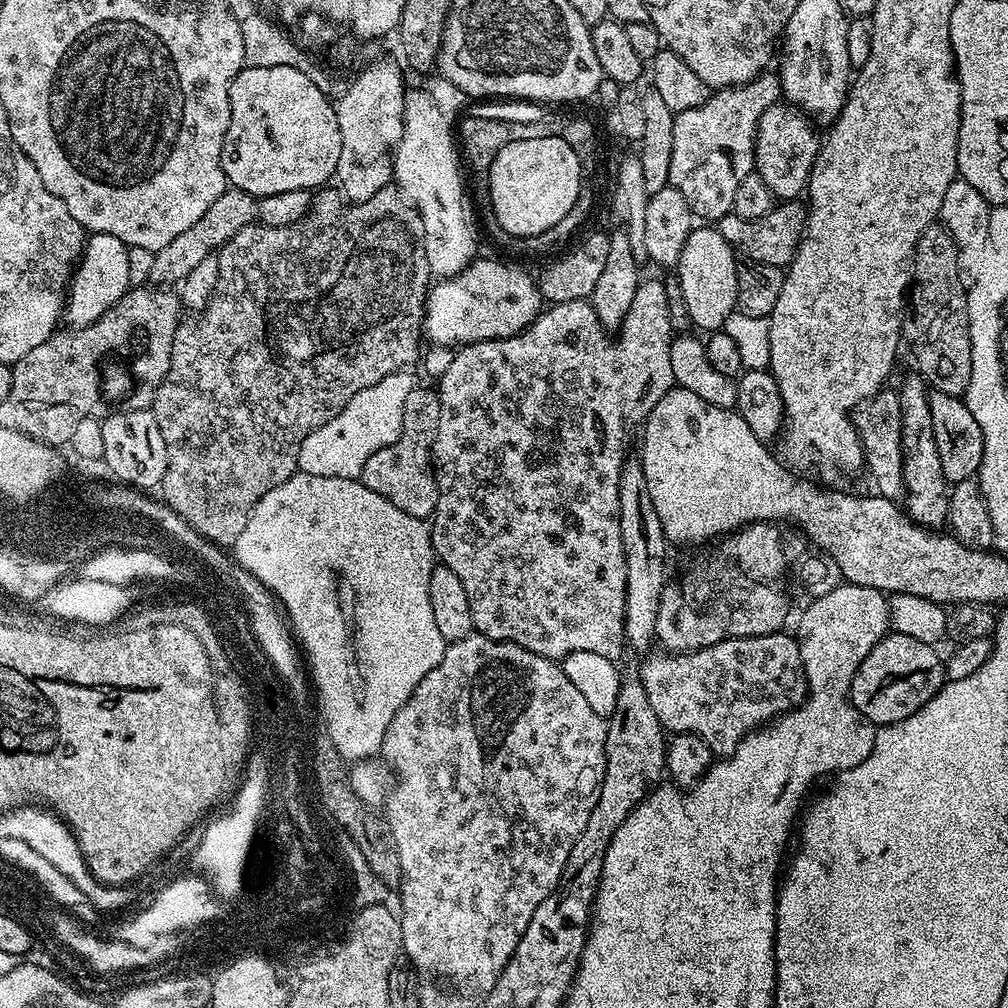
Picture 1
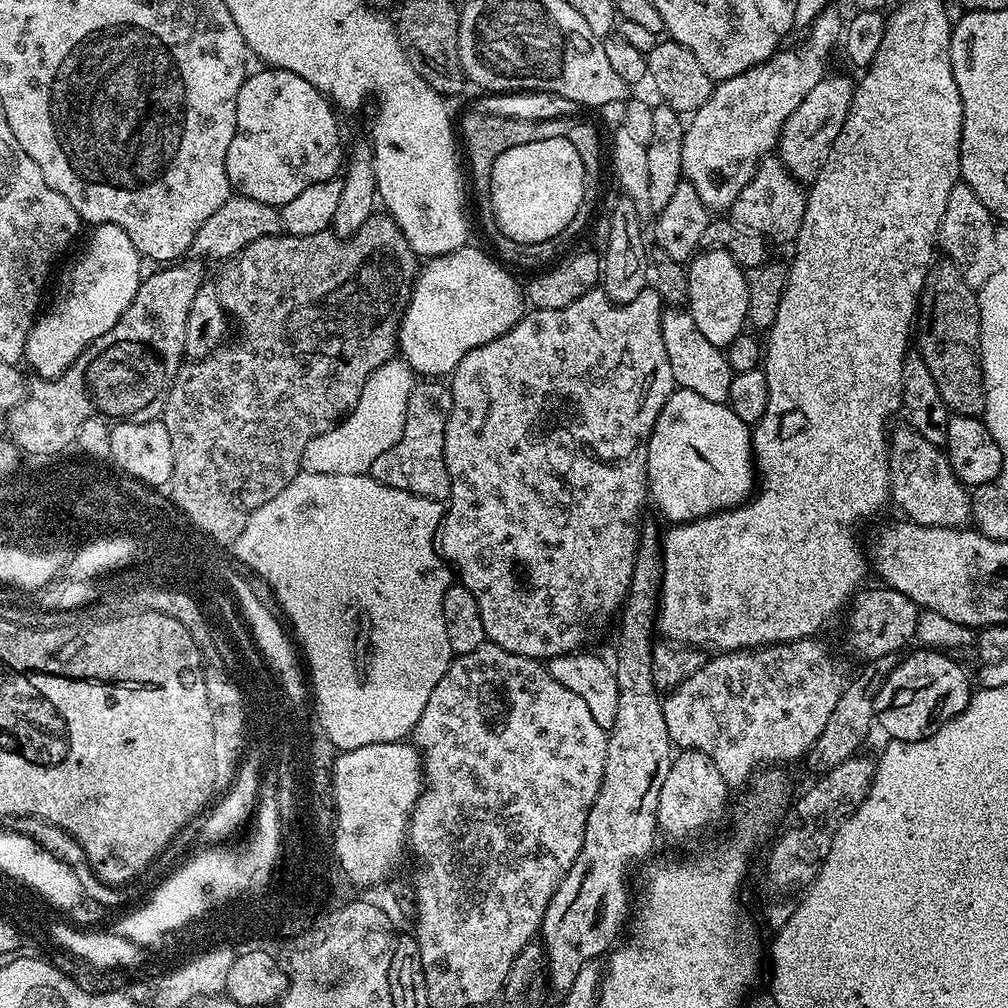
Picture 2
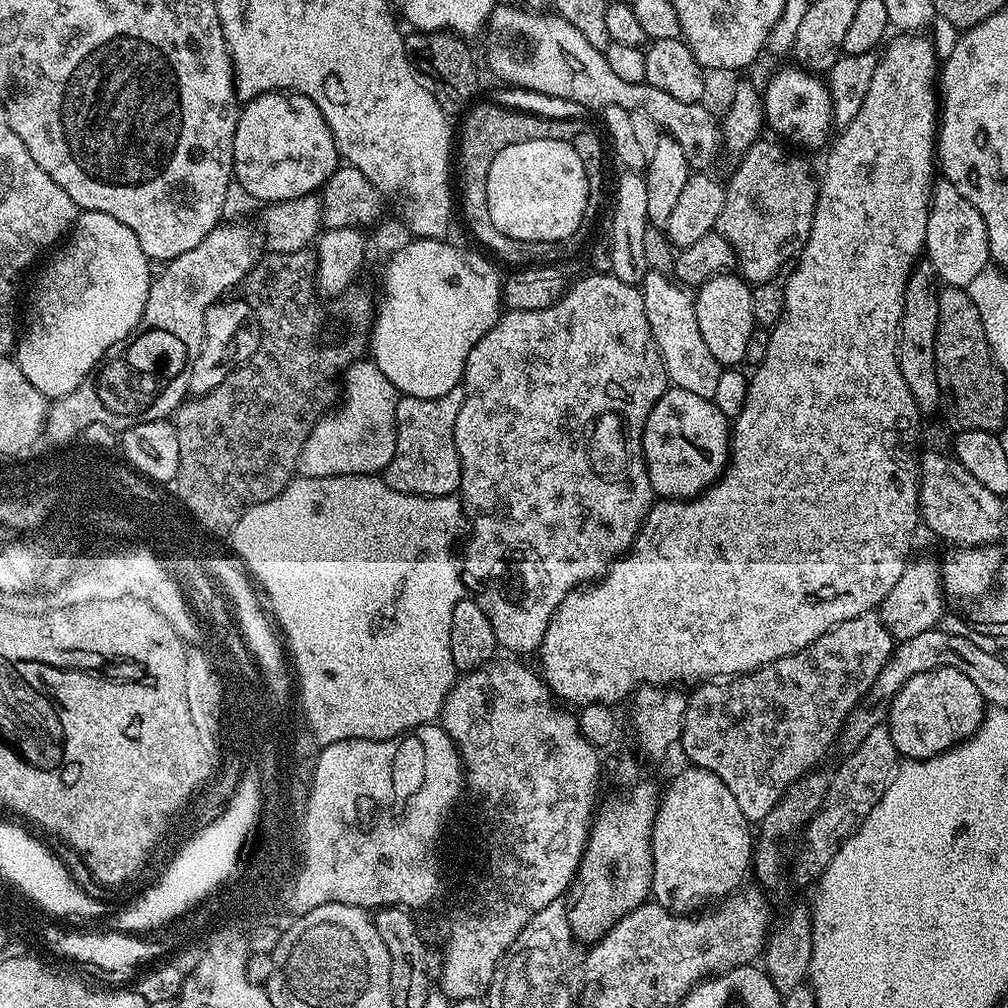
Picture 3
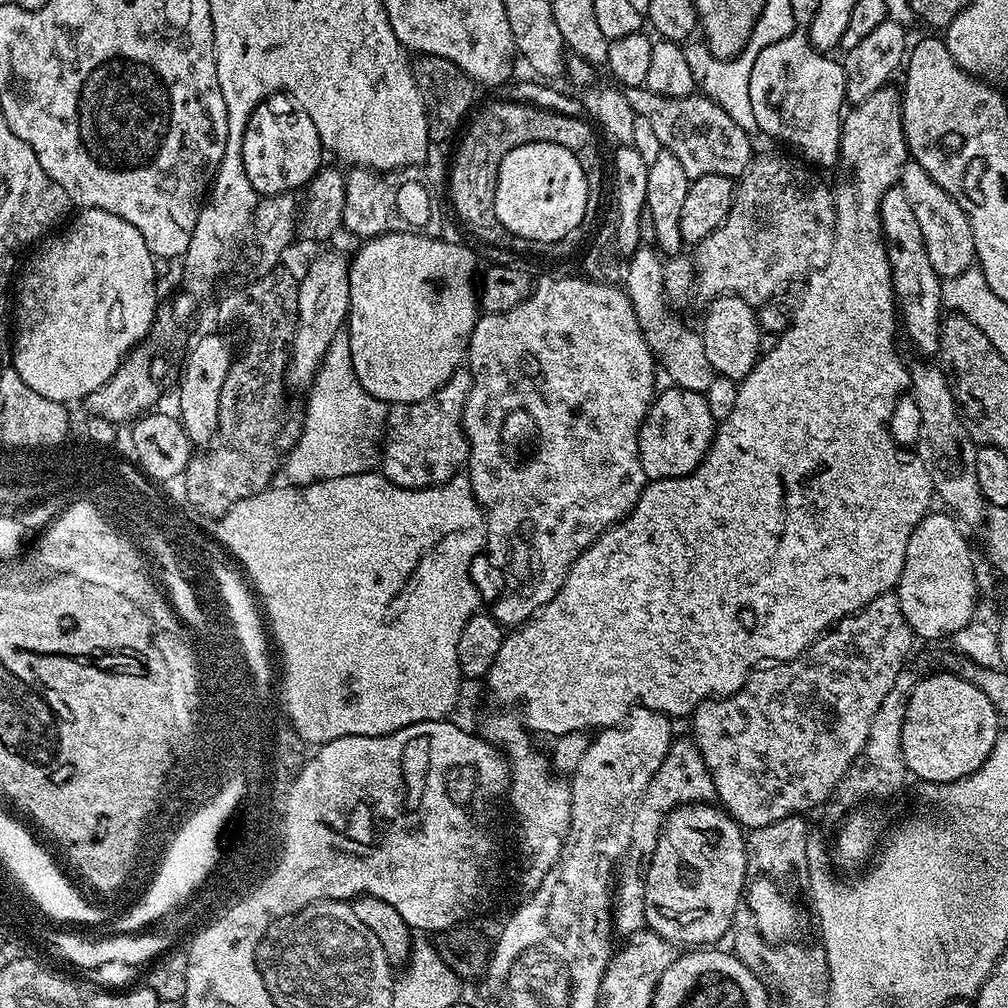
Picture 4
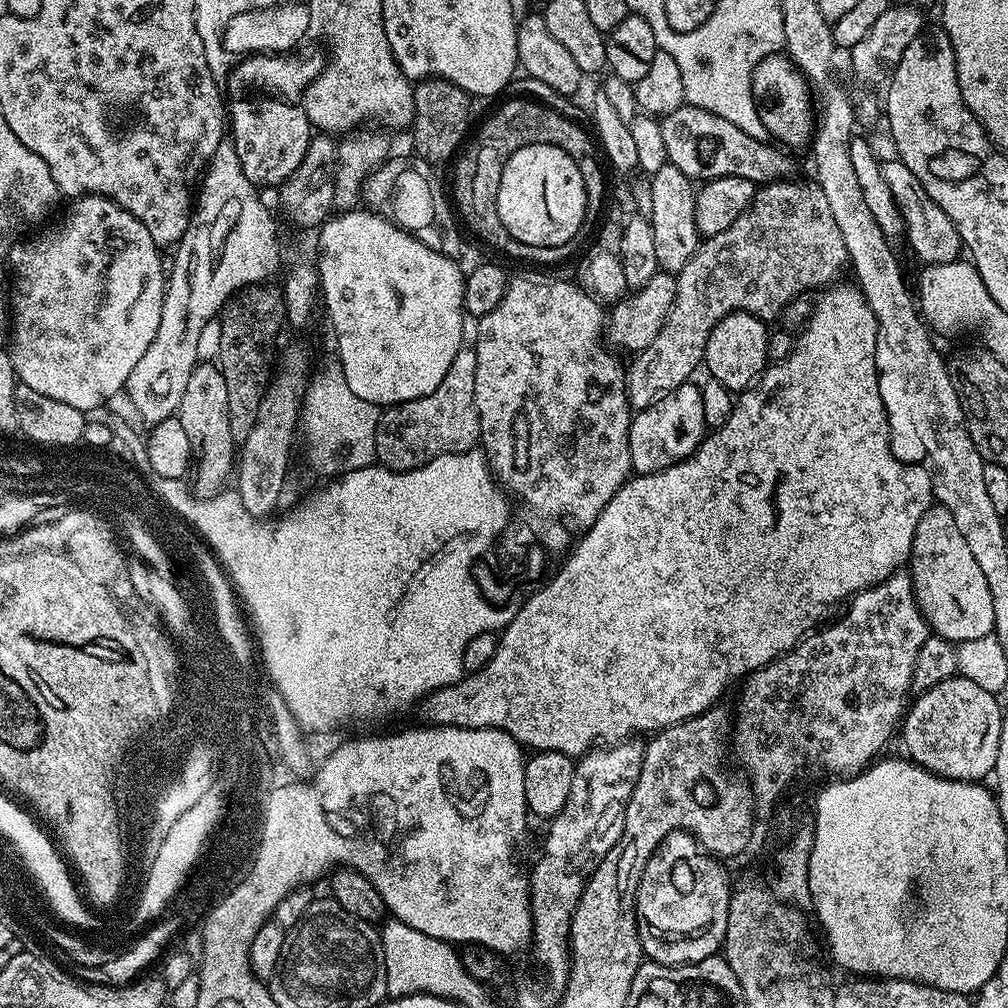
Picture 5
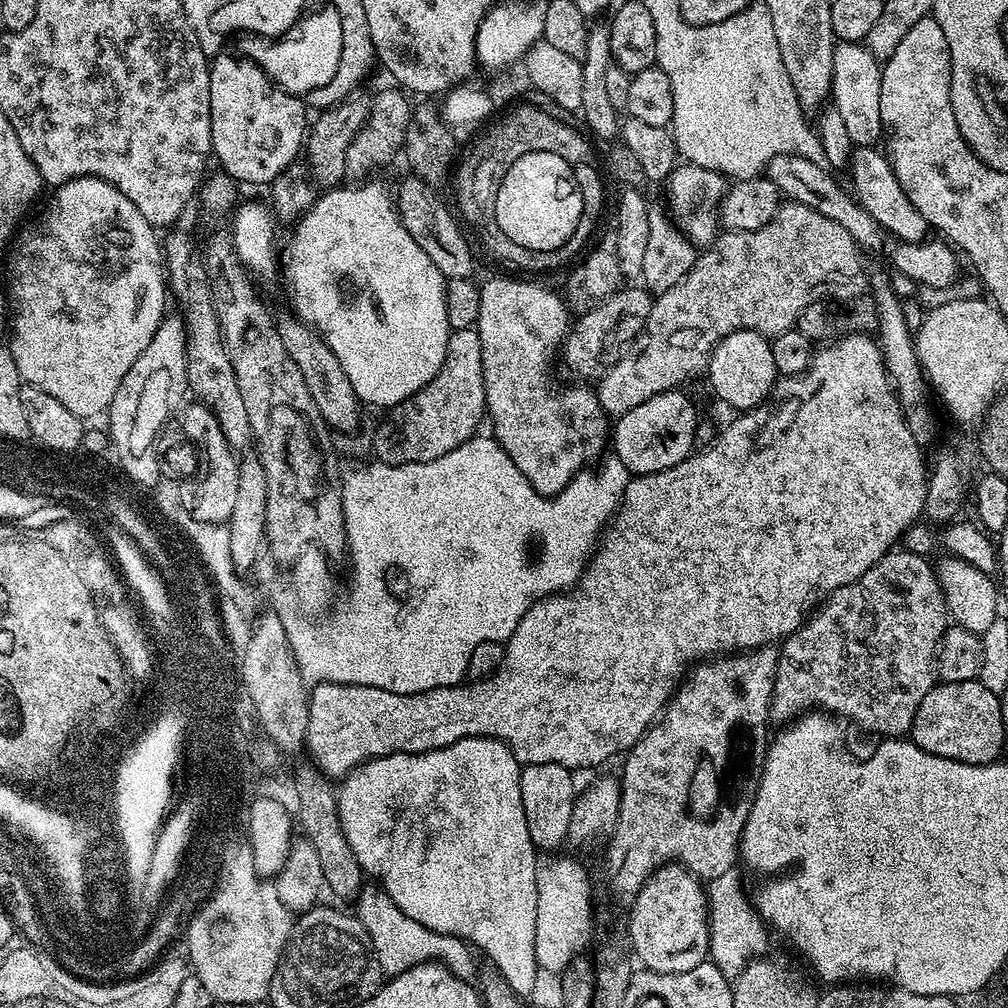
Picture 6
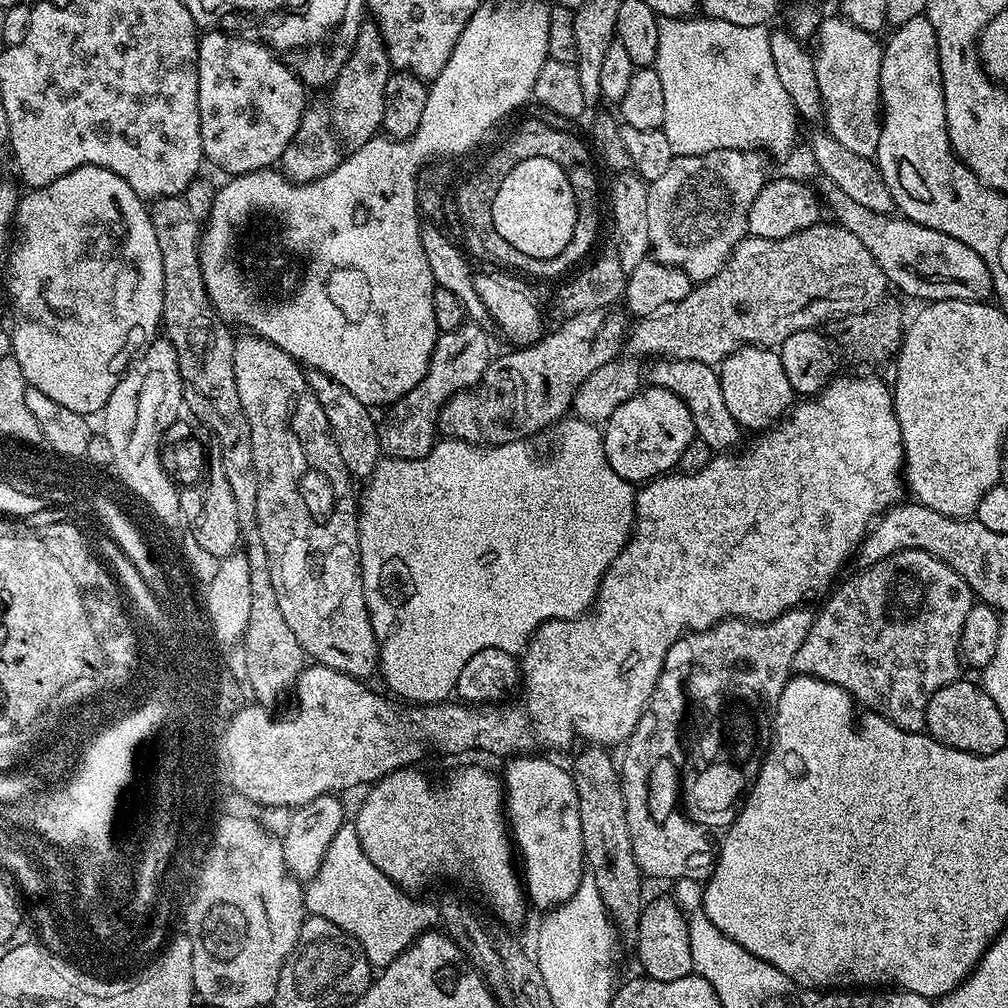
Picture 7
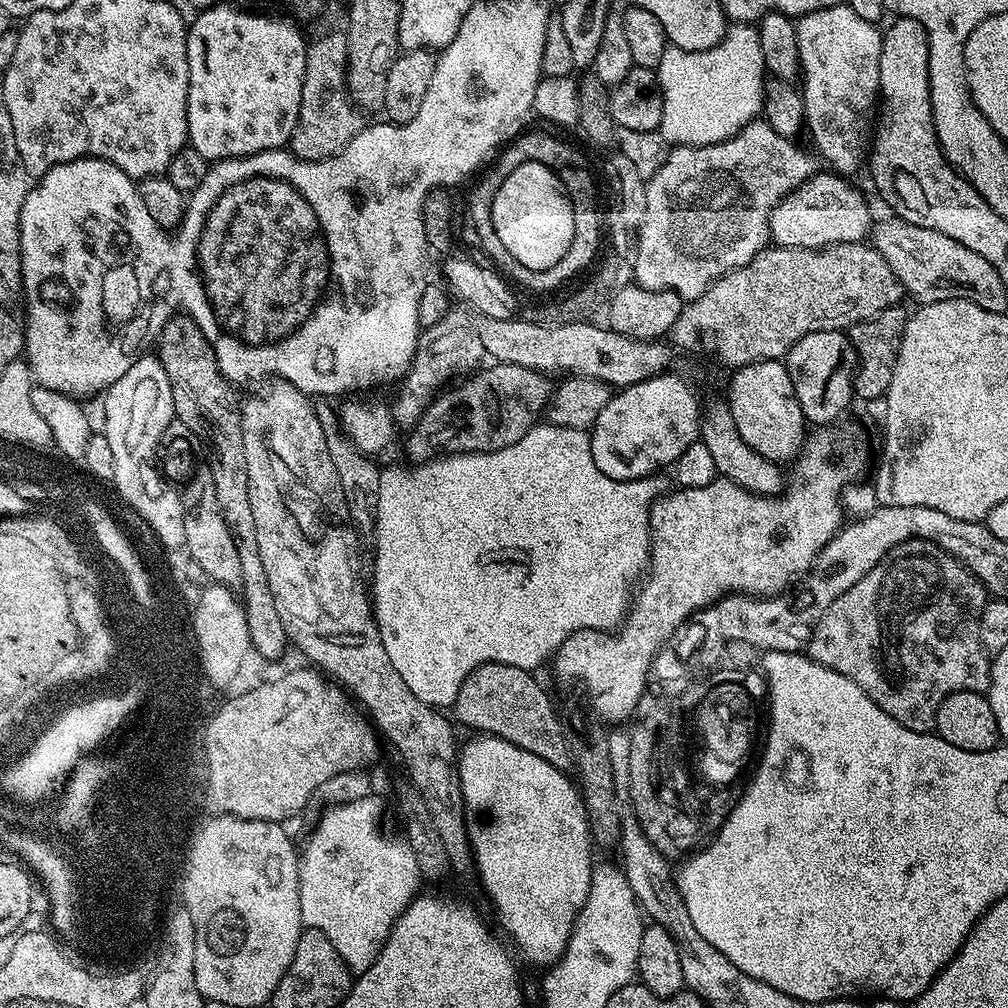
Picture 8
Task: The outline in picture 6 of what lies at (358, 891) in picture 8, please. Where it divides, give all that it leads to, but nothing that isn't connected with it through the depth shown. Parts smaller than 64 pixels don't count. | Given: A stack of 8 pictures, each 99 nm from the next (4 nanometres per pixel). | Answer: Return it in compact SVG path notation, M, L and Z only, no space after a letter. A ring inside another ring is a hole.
M379 886L361 887L355 897L354 915L362 922L362 926L370 934L370 942L374 946L374 954L378 958L378 966L385 977L391 978L410 970L419 964L442 964L463 980L469 982L477 979L478 963L473 949L456 936L438 934L430 931L422 922L414 922L414 918L406 918L402 910Z

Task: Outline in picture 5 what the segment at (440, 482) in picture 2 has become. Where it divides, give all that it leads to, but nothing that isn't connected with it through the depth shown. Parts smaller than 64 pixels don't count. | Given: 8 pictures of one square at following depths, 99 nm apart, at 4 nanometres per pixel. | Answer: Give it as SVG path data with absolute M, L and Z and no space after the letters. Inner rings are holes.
M475 347L460 348L458 354L454 354L454 362L450 362L450 370L446 370L446 378L438 382L438 390L422 398L414 398L410 402L385 407L380 413L380 421L376 427L376 460L383 467L405 472L447 452L468 452L477 447L480 439L480 419L474 402L474 370L478 370Z

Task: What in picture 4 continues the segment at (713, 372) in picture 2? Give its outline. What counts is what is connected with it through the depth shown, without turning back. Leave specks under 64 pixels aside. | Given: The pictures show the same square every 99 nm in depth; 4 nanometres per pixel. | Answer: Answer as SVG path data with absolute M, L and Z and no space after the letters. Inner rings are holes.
M641 246L635 254L627 257L623 269L622 287L628 293L634 306L634 314L638 318L638 326L650 346L652 355L656 357L659 367L669 376L671 383L678 388L705 393L710 386L714 373L710 366L710 358L706 358L706 346L703 335L684 325L680 316L675 316L668 298L663 290L664 260L661 253L652 246Z

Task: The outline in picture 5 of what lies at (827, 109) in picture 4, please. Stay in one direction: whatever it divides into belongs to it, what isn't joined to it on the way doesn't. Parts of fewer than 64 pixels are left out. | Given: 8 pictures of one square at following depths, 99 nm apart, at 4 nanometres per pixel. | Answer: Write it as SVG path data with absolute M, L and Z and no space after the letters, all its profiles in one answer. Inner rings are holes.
M777 54L763 59L752 71L751 88L759 118L773 141L788 148L805 147L811 143L815 127L812 92L804 75L787 55Z

